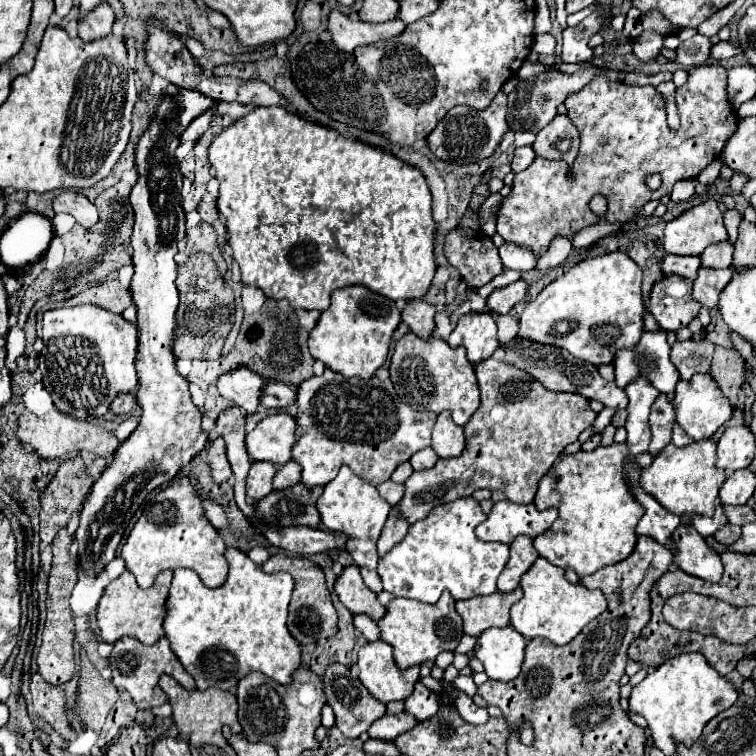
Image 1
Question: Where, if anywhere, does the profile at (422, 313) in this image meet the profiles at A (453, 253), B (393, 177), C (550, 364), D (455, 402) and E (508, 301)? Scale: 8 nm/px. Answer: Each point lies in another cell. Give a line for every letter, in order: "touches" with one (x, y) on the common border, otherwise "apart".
A: apart
B: touches (415, 298)
C: apart
D: touches (420, 335)
E: apart

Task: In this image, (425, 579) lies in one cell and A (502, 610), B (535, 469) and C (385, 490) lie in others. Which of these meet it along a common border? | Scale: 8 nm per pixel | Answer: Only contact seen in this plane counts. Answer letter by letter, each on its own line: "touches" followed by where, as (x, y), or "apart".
A: touches (477, 595)
B: touches (439, 504)
C: apart

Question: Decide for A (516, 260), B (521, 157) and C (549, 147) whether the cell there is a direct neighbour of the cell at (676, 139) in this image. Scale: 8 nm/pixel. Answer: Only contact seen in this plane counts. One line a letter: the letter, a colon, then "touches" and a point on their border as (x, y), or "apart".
A: touches (523, 247)
B: touches (527, 166)
C: touches (577, 150)

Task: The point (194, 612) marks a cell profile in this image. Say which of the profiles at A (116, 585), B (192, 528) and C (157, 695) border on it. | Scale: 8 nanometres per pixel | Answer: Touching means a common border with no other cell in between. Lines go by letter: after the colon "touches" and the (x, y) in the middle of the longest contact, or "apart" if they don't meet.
A: touches (164, 604)
B: touches (202, 579)
C: touches (181, 662)

